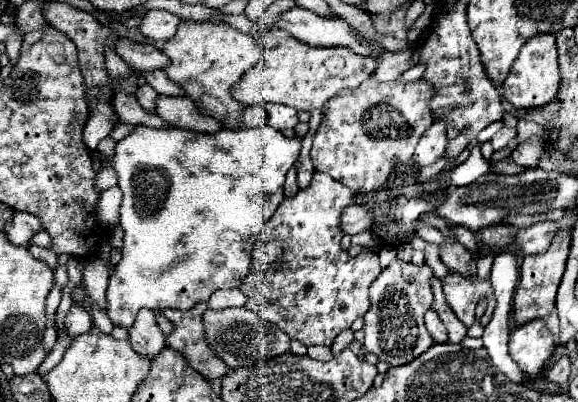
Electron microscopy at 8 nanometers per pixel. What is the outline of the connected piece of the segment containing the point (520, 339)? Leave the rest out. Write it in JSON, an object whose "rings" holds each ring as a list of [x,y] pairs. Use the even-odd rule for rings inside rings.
{"rings":[[[543,320],[527,322],[515,328],[509,336],[509,354],[527,376],[543,372],[557,346],[557,340]]]}

